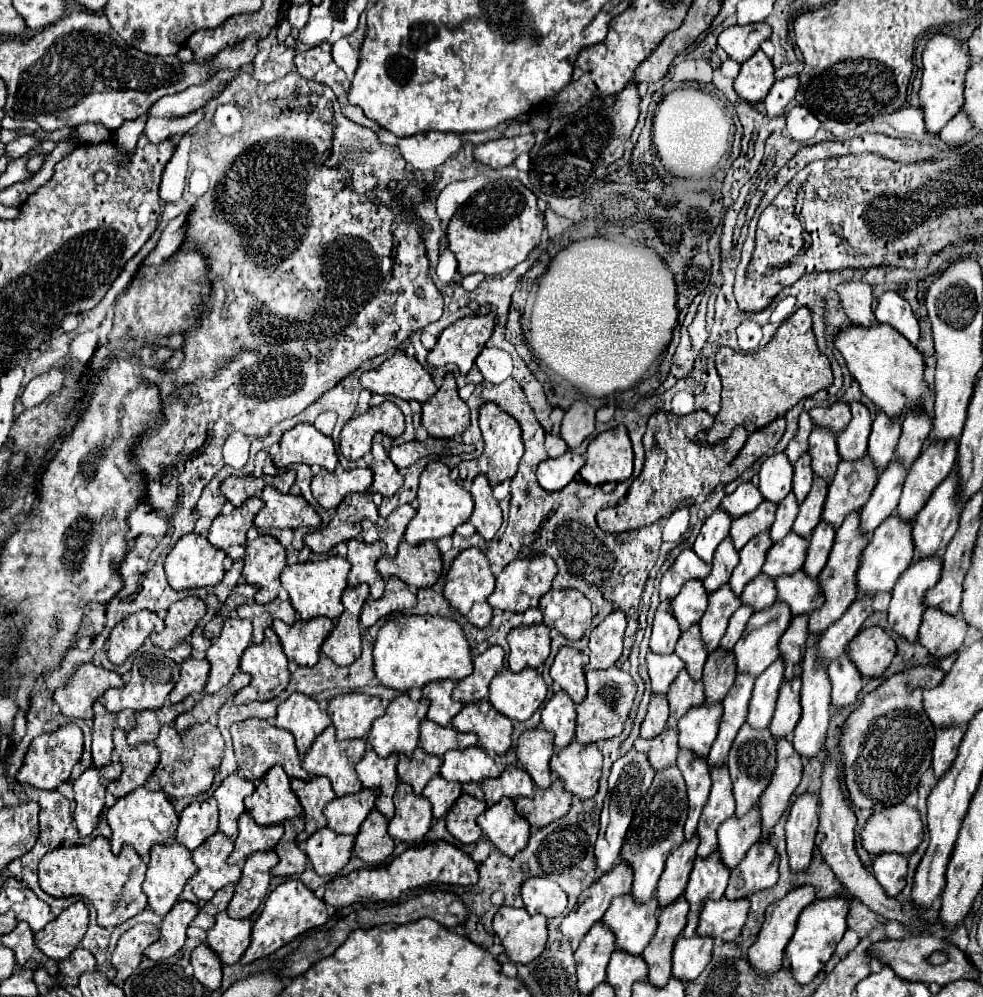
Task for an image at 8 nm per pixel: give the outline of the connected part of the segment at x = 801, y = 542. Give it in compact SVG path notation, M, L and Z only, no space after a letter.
M788 532L788 536L780 540L780 544L774 544L768 550L762 572L768 574L770 578L778 578L782 574L792 574L800 570L806 560L806 548L808 548L808 540L796 536L796 532Z

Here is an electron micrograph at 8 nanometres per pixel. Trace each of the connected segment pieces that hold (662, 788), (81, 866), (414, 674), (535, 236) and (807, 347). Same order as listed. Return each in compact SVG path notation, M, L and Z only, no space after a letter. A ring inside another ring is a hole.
M678 766L662 768L656 772L652 786L640 800L632 824L626 834L626 842L622 846L620 858L626 860L634 868L634 884L632 884L632 896L640 902L646 902L652 898L656 884L660 880L660 872L664 870L666 858L670 852L674 852L684 842L684 822L688 812L688 798L686 798L686 784L678 770Z
M102 836L94 838L86 846L60 846L48 852L38 866L40 888L44 892L48 892L54 898L88 898L98 912L98 926L104 928L114 928L126 922L128 918L140 914L148 906L148 900L142 892L144 874L146 864L132 846L124 846L120 856L114 856L110 852L108 840Z
M396 614L390 618L392 620L380 628L374 644L374 672L382 686L408 692L414 686L422 688L434 680L450 678L456 682L472 674L470 644L456 620L436 614Z
M498 180L486 188L474 192L452 216L446 228L448 248L458 260L458 272L462 276L482 272L484 276L496 276L512 270L524 262L528 254L538 246L544 230L544 214L538 210L536 196L518 180ZM490 218L520 218L520 220L490 220Z
M798 308L788 316L772 340L758 352L740 354L732 348L720 348L716 352L716 370L722 378L722 404L714 416L712 428L706 432L706 440L716 444L730 436L736 426L744 426L748 432L764 428L772 420L784 416L802 398L828 388L832 384L830 360L820 354L812 332L812 312Z

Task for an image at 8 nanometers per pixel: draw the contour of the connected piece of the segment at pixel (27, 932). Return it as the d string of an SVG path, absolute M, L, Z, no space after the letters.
M18 922L18 926L14 928L14 932L22 932L18 944L12 948L16 954L16 962L20 966L24 966L28 960L36 960L40 966L44 966L48 962L48 958L34 946L34 938L32 938L32 930L28 928L28 924Z

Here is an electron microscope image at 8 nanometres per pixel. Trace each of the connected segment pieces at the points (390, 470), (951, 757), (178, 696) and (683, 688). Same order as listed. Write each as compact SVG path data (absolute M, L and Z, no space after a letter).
M382 434L374 436L372 444L372 472L374 472L374 482L370 486L370 492L378 492L382 496L394 496L398 488L404 484L404 476L398 472L398 468L392 464L388 458L386 448L382 446Z
M948 726L938 730L934 740L934 760L932 760L932 770L936 778L944 776L952 768L958 756L958 746L962 742L962 736L964 736L964 728L958 726Z
M188 658L188 660L182 664L180 680L176 682L174 690L170 692L170 702L176 704L176 702L184 700L186 696L200 694L200 692L204 690L206 680L208 680L208 672L210 672L210 662L208 662L208 660Z
M680 670L680 674L676 676L676 682L670 684L668 700L670 700L670 718L666 726L672 728L678 724L680 716L688 712L688 708L704 702L702 680L692 680L686 670Z

